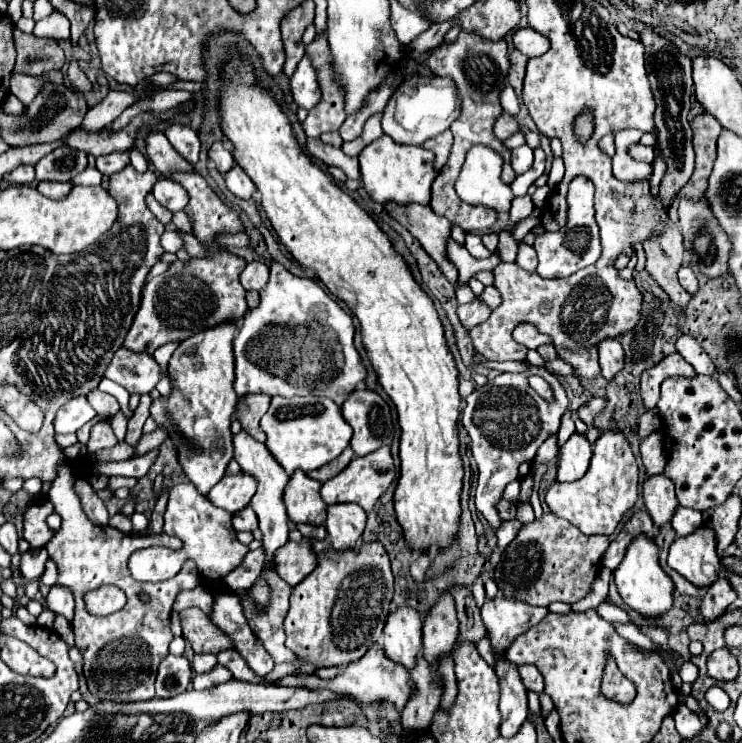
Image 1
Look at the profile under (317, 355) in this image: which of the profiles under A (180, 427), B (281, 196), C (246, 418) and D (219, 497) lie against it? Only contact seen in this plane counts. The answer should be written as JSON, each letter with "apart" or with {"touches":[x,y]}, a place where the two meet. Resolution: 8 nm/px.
{"A":{"touches":[234,364]},"B":{"touches":[337,300]},"C":{"touches":[256,393]},"D":"apart"}

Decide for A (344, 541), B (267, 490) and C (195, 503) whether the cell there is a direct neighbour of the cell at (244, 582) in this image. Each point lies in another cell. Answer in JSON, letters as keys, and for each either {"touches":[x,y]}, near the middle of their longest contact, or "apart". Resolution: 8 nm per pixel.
{"A":"apart","B":{"touches":[265,555]},"C":{"touches":[234,569]}}

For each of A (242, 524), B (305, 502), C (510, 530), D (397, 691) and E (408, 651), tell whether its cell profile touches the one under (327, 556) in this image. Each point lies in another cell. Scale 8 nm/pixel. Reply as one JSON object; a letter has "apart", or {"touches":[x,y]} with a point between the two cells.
{"A":"apart","B":"apart","C":"apart","D":{"touches":[360,658]},"E":{"touches":[384,626]}}

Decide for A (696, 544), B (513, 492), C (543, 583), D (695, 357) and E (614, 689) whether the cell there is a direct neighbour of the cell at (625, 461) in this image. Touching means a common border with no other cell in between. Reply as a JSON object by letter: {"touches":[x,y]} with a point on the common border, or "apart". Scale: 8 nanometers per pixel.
{"A":"apart","B":"apart","C":{"touches":[576,526]},"D":"apart","E":"apart"}

